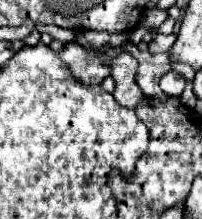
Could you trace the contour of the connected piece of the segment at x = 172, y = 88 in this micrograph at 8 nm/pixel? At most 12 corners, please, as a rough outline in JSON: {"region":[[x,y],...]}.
{"region":[[168,71],[160,79],[160,89],[172,97],[184,91],[184,77]]}

